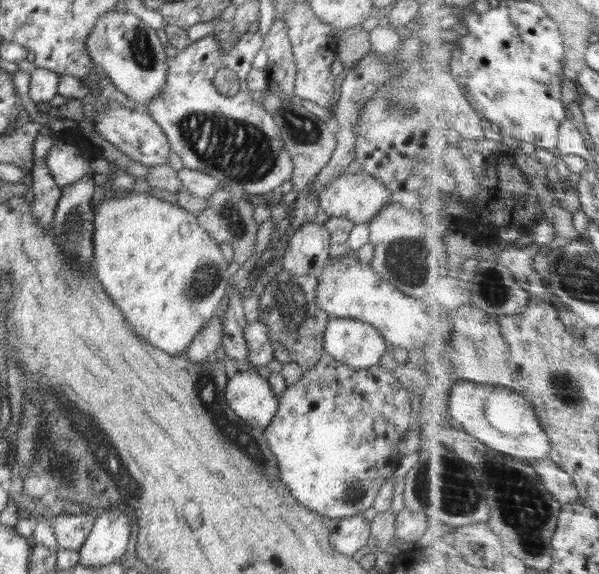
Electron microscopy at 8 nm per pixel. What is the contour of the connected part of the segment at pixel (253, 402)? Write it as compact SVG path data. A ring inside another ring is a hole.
M254 369L238 371L226 384L226 401L243 422L266 428L278 412L278 396Z

